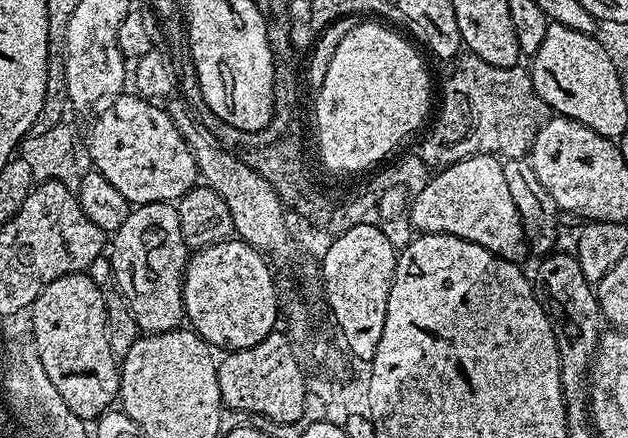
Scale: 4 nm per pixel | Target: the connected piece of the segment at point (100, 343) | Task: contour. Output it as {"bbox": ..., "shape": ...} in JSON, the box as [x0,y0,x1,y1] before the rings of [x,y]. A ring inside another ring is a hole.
{"bbox":[29,273,120,421],"shape":[[[86,273],[66,275],[65,277],[57,277],[57,281],[49,281],[49,285],[45,285],[45,289],[41,289],[41,293],[36,297],[34,303],[32,303],[29,308],[29,316],[31,315],[31,327],[35,330],[35,351],[39,354],[36,355],[37,361],[45,369],[45,373],[49,377],[49,381],[53,381],[53,385],[57,389],[57,393],[61,393],[61,397],[65,397],[65,405],[69,405],[69,409],[73,409],[73,413],[77,413],[77,417],[81,417],[84,421],[98,420],[99,416],[116,402],[119,393],[120,364],[117,362],[116,355],[111,351],[109,337],[105,337],[106,308],[107,300],[105,298],[104,288],[98,287]]]}

